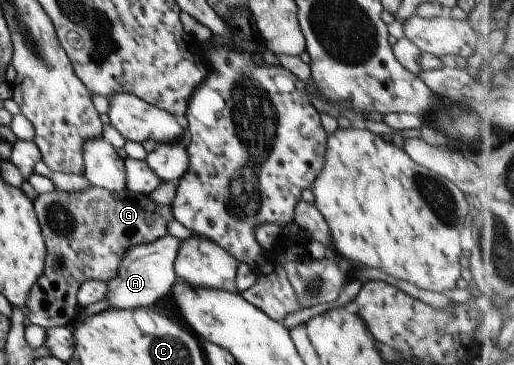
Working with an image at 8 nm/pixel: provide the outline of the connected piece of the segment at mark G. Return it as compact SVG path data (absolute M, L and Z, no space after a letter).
M90 187L79 193L67 193L54 188L49 193L40 193L33 201L33 209L43 238L46 256L42 274L28 291L24 314L33 324L43 329L67 327L78 314L75 299L78 287L88 279L109 281L117 271L123 252L132 245L154 242L166 235L166 223L173 218L170 206L152 204L148 196L122 189L120 192Z

